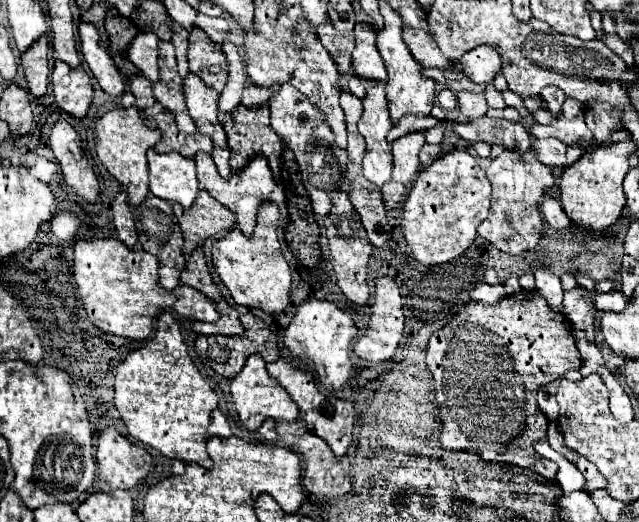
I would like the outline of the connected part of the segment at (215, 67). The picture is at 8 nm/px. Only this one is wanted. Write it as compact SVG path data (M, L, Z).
M200 30L200 52L188 52L188 64L190 72L194 72L206 86L216 88L218 92L224 90L228 66L222 52L218 52L218 46L208 40Z

